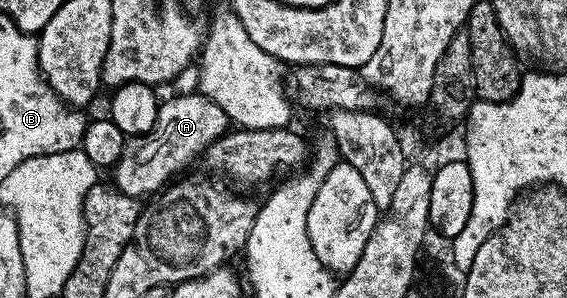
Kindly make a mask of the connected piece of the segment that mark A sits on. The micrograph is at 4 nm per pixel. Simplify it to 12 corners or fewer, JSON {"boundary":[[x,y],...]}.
{"boundary":[[192,92],[162,100],[155,127],[126,140],[120,193],[156,194],[231,122]]}

